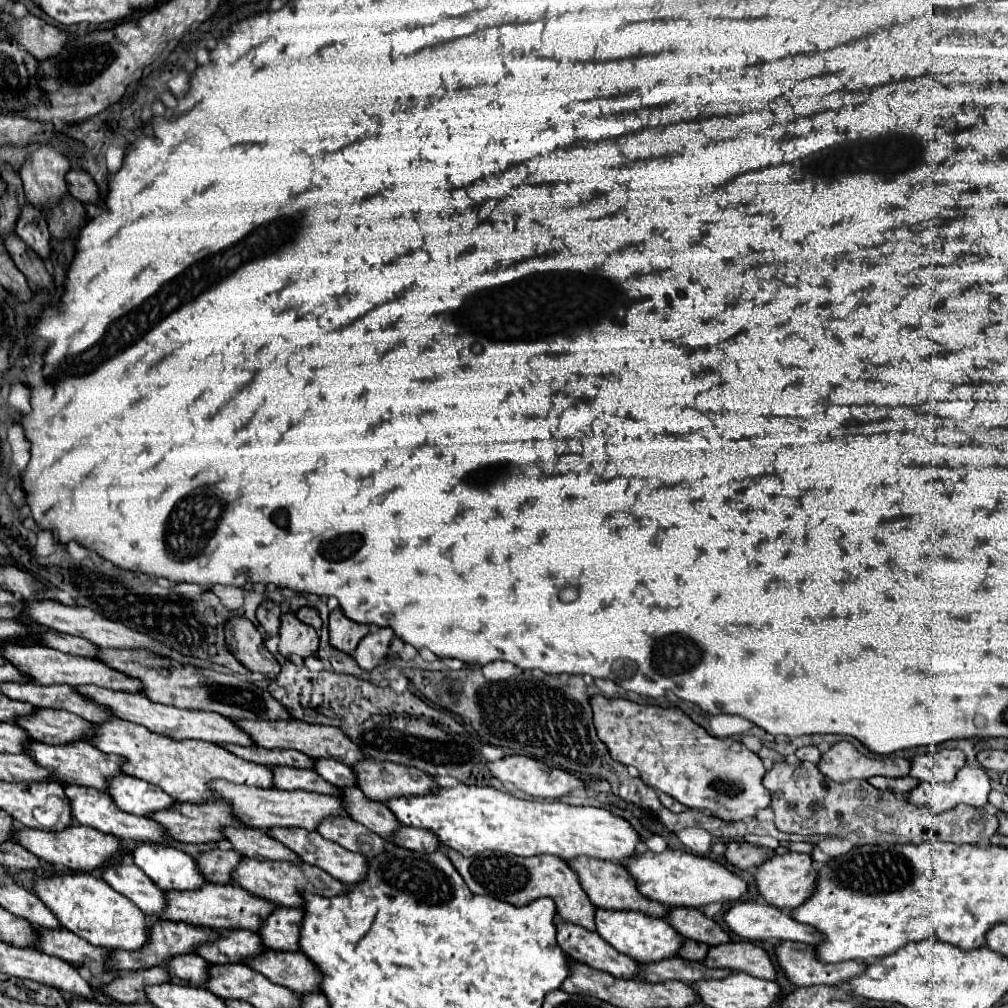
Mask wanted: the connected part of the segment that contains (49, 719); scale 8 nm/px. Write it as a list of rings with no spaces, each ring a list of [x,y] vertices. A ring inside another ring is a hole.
[[[36,708],[34,714],[26,714],[16,722],[32,740],[46,744],[78,742],[90,732],[92,724],[66,710]]]

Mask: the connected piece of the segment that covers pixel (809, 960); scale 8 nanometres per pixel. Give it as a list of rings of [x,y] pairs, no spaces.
[[[780,942],[776,946],[776,960],[784,972],[784,976],[796,986],[814,986],[814,984],[830,984],[838,986],[852,978],[854,974],[862,974],[864,964],[848,960],[838,964],[822,964],[814,958],[814,948],[800,942]]]

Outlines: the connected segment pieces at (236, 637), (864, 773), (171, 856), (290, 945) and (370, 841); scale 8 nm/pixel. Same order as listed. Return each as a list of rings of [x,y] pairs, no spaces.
[[[238,616],[230,618],[230,622],[226,622],[226,644],[236,660],[250,672],[260,672],[268,680],[274,680],[280,672],[278,660],[268,652],[262,634],[250,620]]]
[[[838,742],[828,752],[822,754],[818,768],[824,776],[846,782],[852,778],[868,780],[872,776],[888,776],[902,778],[910,772],[910,762],[906,758],[868,758],[860,754],[850,742]]]
[[[140,844],[132,850],[134,864],[160,888],[160,890],[198,890],[206,880],[198,874],[196,862],[192,856],[172,848],[172,846],[158,846],[158,844]]]
[[[276,908],[260,926],[258,936],[262,944],[272,950],[298,950],[298,930],[302,922],[300,908]]]
[[[324,818],[318,824],[318,832],[326,838],[332,840],[340,846],[344,846],[350,852],[360,852],[362,856],[372,856],[372,854],[380,854],[384,850],[384,840],[366,830],[366,826],[360,826],[358,822],[354,822],[352,818]]]

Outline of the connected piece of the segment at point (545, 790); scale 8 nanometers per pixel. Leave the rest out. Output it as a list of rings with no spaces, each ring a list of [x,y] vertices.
[[[512,754],[496,762],[486,762],[486,766],[496,780],[510,782],[534,798],[560,798],[574,788],[584,788],[570,772],[548,768],[544,762],[528,756]]]

